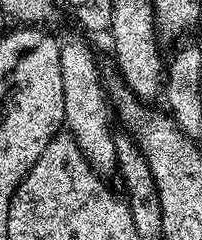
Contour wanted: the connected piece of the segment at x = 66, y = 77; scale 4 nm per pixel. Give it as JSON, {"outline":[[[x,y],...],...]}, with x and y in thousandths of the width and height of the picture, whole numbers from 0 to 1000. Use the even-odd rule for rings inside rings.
{"outline":[[[342,163],[297,183],[302,363],[317,367],[322,479],[317,517],[386,608],[401,613],[431,675],[495,729],[535,729],[574,708],[579,671],[559,533],[545,504],[550,450],[510,321],[480,279],[446,196],[401,163]]]}

